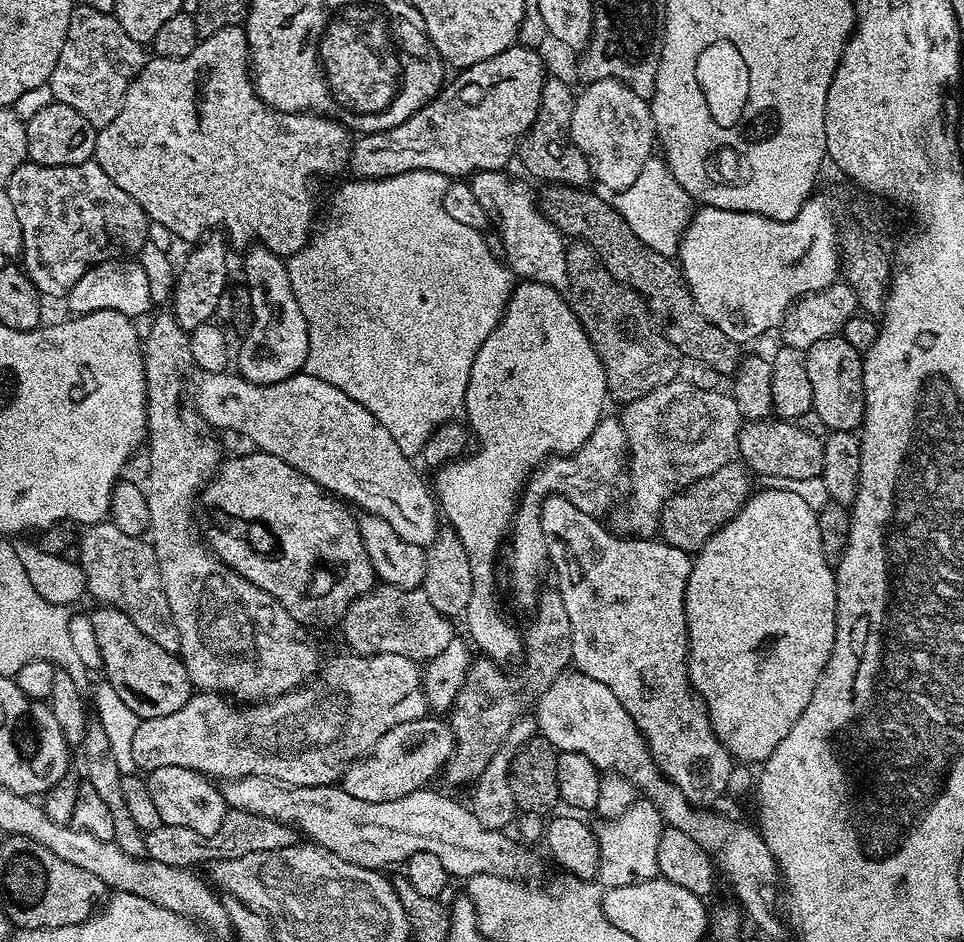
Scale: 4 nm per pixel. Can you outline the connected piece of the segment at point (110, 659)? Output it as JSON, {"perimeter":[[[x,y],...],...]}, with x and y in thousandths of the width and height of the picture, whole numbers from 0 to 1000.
{"perimeter":[[[100,643],[93,650],[101,688],[105,692],[107,721],[118,730],[119,736],[131,745],[146,764],[168,762],[189,754],[201,737],[197,715],[193,715],[190,701],[182,692],[168,690],[164,682],[156,682],[127,648]]]}

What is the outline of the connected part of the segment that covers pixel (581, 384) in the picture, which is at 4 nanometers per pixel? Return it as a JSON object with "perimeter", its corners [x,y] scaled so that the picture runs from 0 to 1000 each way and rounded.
{"perimeter":[[[546,297],[536,300],[532,305],[531,313],[527,316],[527,323],[523,327],[523,335],[519,340],[519,344],[508,355],[508,359],[504,359],[504,363],[500,363],[500,367],[496,372],[496,376],[492,380],[492,389],[488,395],[488,406],[483,410],[483,423],[481,424],[480,441],[485,442],[483,445],[484,453],[488,455],[489,462],[492,464],[492,471],[495,471],[494,484],[481,482],[474,487],[465,489],[464,493],[453,496],[452,514],[450,510],[450,527],[454,532],[455,542],[465,550],[464,555],[473,564],[474,569],[478,571],[478,575],[482,581],[482,586],[489,591],[490,600],[488,606],[490,608],[490,627],[488,630],[485,642],[479,651],[479,658],[487,671],[487,680],[497,690],[497,688],[508,699],[507,702],[522,707],[533,701],[538,702],[544,694],[543,674],[529,665],[519,652],[517,648],[517,639],[513,635],[515,631],[515,585],[519,582],[519,576],[524,576],[525,570],[529,565],[529,557],[532,555],[537,538],[537,528],[540,525],[541,519],[545,517],[546,511],[553,504],[555,495],[559,488],[564,488],[567,484],[589,484],[592,485],[608,469],[608,465],[612,465],[612,461],[618,454],[620,438],[618,438],[618,399],[620,403],[620,383],[618,381],[618,373],[612,363],[612,359],[608,355],[608,350],[604,350],[604,342],[600,342],[600,338],[595,333],[592,323],[578,307],[559,301],[553,297]]]}

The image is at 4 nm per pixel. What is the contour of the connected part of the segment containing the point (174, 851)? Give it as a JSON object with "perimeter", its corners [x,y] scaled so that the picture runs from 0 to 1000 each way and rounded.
{"perimeter":[[[250,858],[239,860],[226,877],[226,885],[215,889],[211,893],[212,900],[203,900],[205,890],[201,881],[196,881],[194,877],[176,877],[167,875],[160,882],[152,884],[149,892],[152,902],[152,912],[163,913],[172,919],[182,921],[202,923],[206,913],[223,915],[225,913],[238,913],[251,907],[259,907],[268,902],[288,902],[289,900],[301,900],[305,895],[304,880],[297,875],[289,875],[286,870],[281,870],[275,866],[266,866],[262,863]]]}

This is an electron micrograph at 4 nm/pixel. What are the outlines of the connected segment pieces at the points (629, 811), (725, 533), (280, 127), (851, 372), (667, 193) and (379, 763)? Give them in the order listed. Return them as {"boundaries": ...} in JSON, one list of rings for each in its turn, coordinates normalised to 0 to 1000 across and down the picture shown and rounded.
{"boundaries":[[[[661,847],[645,864],[634,868],[627,868],[621,872],[622,879],[617,880],[620,902],[622,903],[621,933],[631,934],[631,943],[645,941],[646,938],[657,938],[663,934],[679,934],[685,930],[683,924],[683,890],[687,890],[691,878],[685,862],[672,849]]],[[[793,518],[791,520],[781,521],[777,530],[766,541],[763,548],[753,553],[748,561],[740,566],[731,575],[724,586],[721,587],[718,596],[718,604],[716,605],[716,614],[712,618],[712,660],[714,661],[714,723],[718,726],[718,732],[726,740],[726,743],[732,749],[734,761],[739,768],[741,779],[753,792],[753,796],[765,808],[777,807],[778,810],[787,812],[789,809],[799,805],[799,800],[803,800],[803,796],[807,793],[807,788],[811,788],[811,783],[815,783],[815,779],[820,779],[820,774],[824,772],[824,766],[828,766],[832,754],[836,754],[836,748],[840,746],[840,737],[844,737],[844,728],[849,728],[849,724],[855,719],[857,707],[863,697],[865,690],[865,677],[867,676],[867,609],[864,600],[857,597],[857,592],[853,588],[853,571],[849,571],[849,550],[848,542],[836,537],[827,524],[822,524],[817,520]]],[[[244,25],[230,28],[226,36],[211,39],[201,57],[193,57],[193,62],[168,62],[159,58],[150,63],[149,73],[139,83],[139,87],[135,87],[131,96],[131,104],[127,117],[122,117],[122,125],[118,125],[114,134],[103,137],[100,141],[98,172],[106,176],[106,180],[110,180],[110,185],[117,193],[127,202],[131,202],[131,206],[135,206],[139,214],[143,214],[143,219],[147,219],[157,237],[172,240],[172,244],[176,244],[184,256],[206,257],[221,244],[227,244],[242,260],[243,258],[253,259],[252,261],[267,259],[271,263],[278,263],[288,273],[298,274],[313,265],[326,246],[324,232],[328,229],[328,217],[324,213],[324,190],[327,187],[340,187],[343,183],[353,183],[356,178],[358,182],[366,152],[362,137],[341,123],[325,123],[323,119],[287,119],[286,116],[270,107],[266,93],[261,90],[257,41],[252,29]]],[[[870,356],[853,359],[853,363],[844,363],[844,367],[836,370],[834,379],[836,380],[836,397],[840,397],[840,414],[844,414],[842,436],[848,437],[853,444],[853,448],[857,448],[860,459],[888,459],[896,449],[896,379],[893,374],[886,367],[882,367],[882,363],[878,363],[874,356]]],[[[677,168],[666,176],[661,191],[649,202],[638,205],[637,220],[643,224],[645,231],[649,231],[649,238],[670,261],[676,265],[683,265],[683,270],[700,273],[705,262],[705,256],[710,254],[710,246],[720,228],[719,213],[703,197],[703,189],[689,173],[688,169]]],[[[441,762],[417,766],[409,771],[409,775],[400,775],[400,779],[392,783],[381,803],[367,808],[357,818],[355,835],[360,843],[382,852],[417,847],[418,844],[447,833],[447,828],[460,821],[472,791],[469,771],[464,763]]]]}

